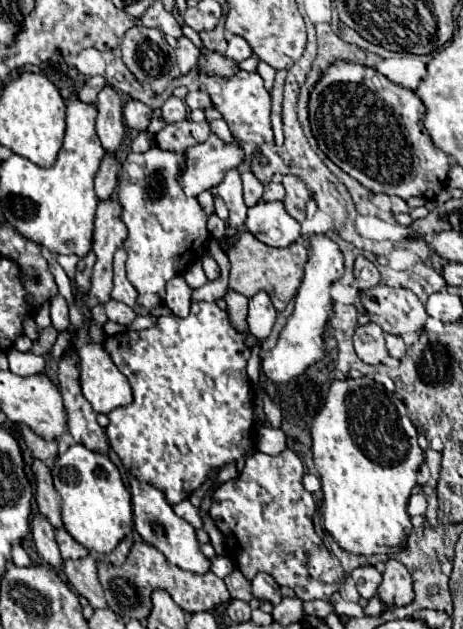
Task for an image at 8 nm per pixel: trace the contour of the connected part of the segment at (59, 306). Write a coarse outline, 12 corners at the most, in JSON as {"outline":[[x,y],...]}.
{"outline":[[51,298],[51,322],[57,332],[69,328],[69,306]]}

